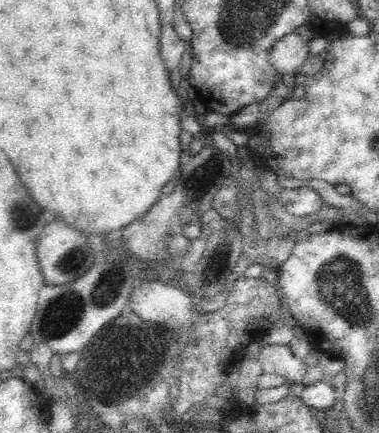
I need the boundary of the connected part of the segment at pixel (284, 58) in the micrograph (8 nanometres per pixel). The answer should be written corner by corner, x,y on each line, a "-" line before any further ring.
299,31
283,36
271,48
268,59
279,76
295,74
309,57
309,41

